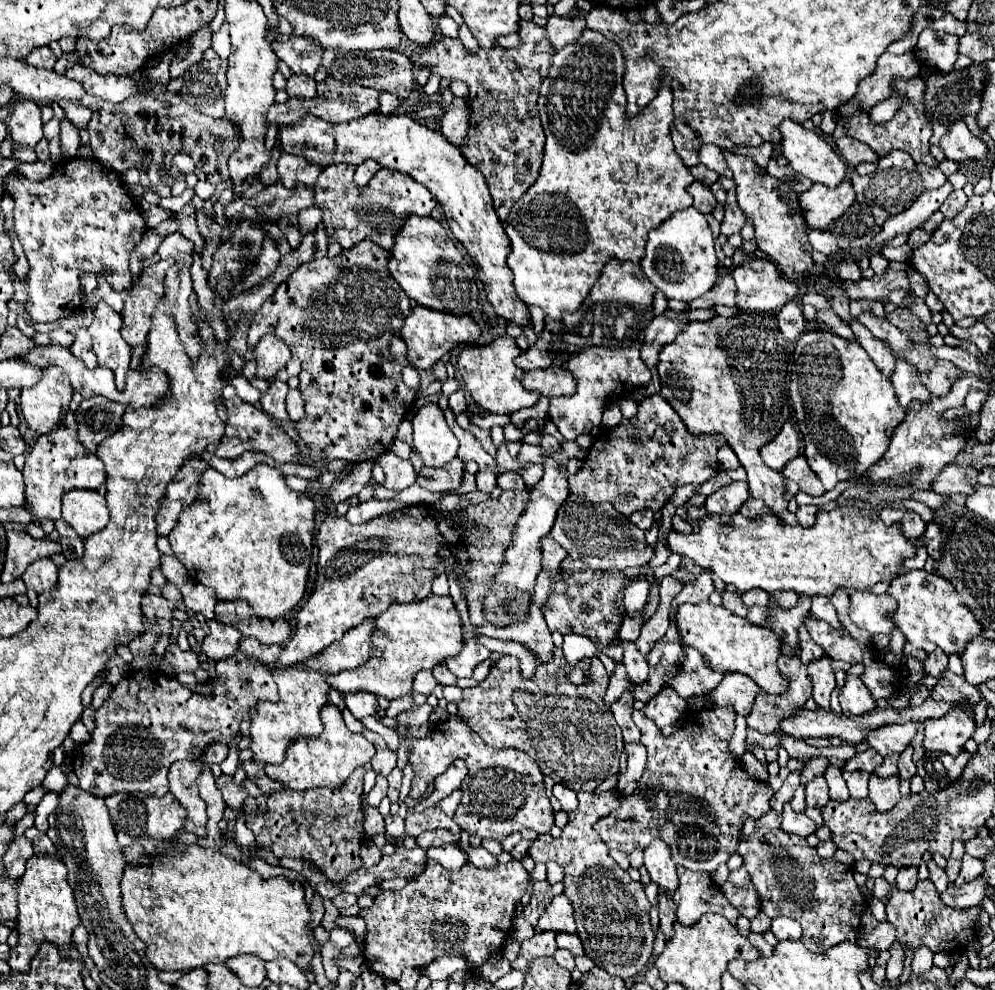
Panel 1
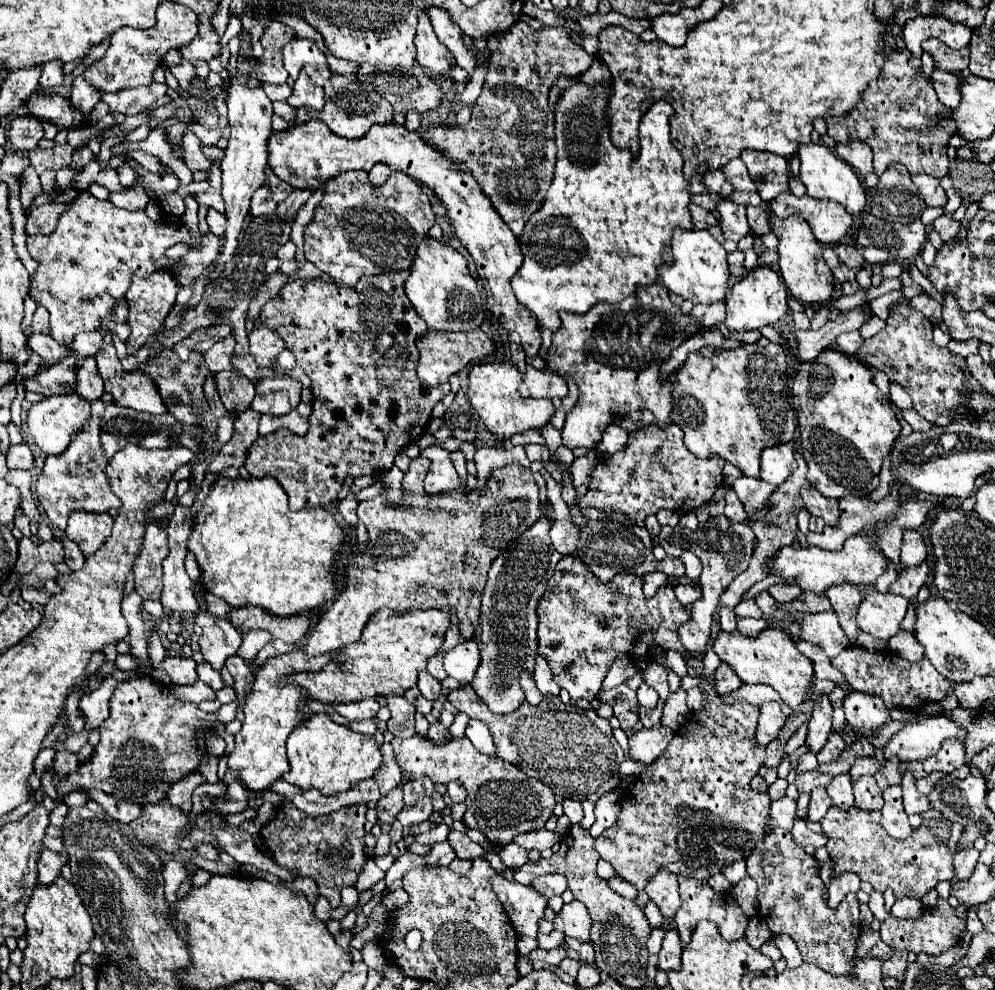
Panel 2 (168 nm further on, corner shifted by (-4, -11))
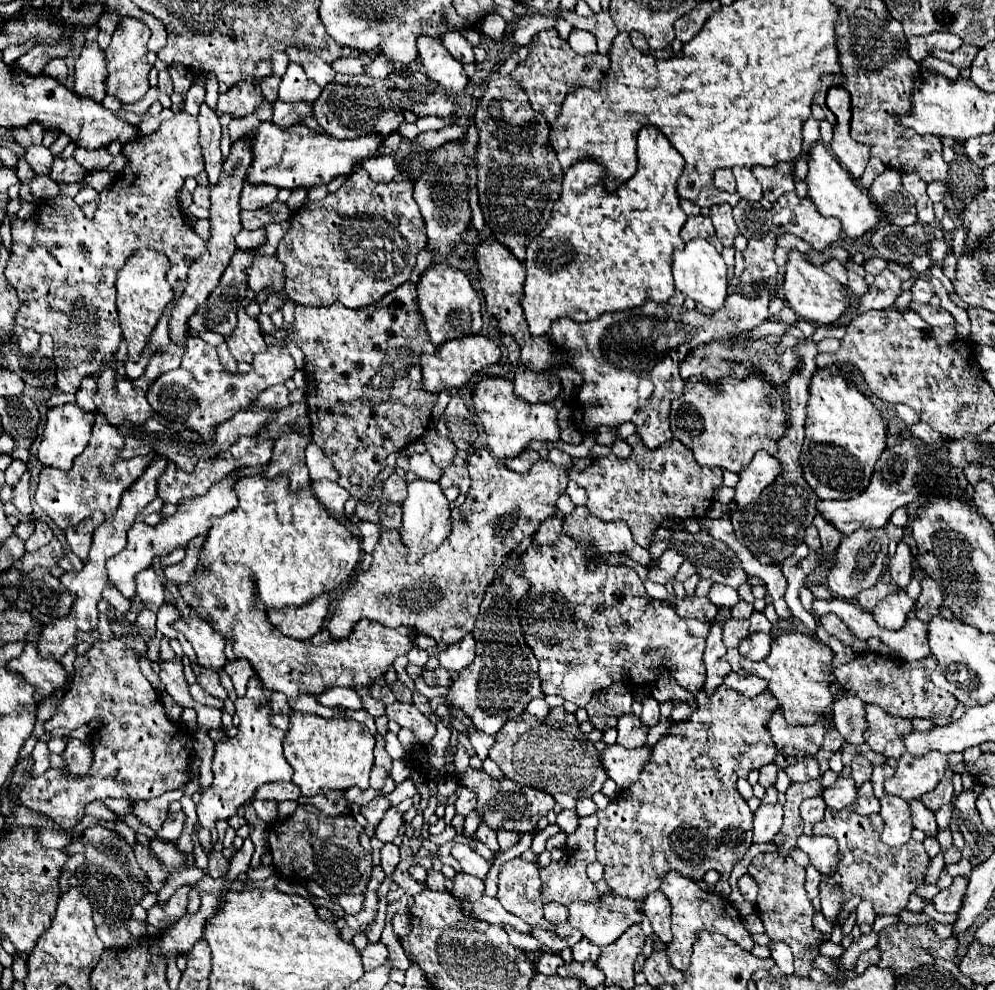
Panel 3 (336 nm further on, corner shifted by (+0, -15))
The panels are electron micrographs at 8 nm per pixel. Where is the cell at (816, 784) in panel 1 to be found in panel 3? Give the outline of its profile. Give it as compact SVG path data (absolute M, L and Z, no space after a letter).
M821 795L811 797L811 799L805 799L801 803L801 817L803 817L803 821L809 823L809 825L819 823L823 819L823 815L825 815L825 807L827 805L825 805L825 801L823 801Z

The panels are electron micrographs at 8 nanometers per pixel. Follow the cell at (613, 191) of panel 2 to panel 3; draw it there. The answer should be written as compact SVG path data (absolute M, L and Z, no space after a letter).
M647 125L639 131L637 137L637 171L627 183L609 193L605 187L605 167L583 159L565 171L563 191L553 207L553 215L547 227L527 245L525 269L527 279L523 287L523 311L533 335L545 335L551 329L551 323L559 317L573 321L591 321L603 313L625 311L631 307L643 305L647 299L655 303L667 303L675 291L671 275L671 255L675 249L681 249L685 243L679 237L681 227L687 221L687 215L679 207L679 195L675 183L683 171L683 157L679 151L665 139L665 135Z

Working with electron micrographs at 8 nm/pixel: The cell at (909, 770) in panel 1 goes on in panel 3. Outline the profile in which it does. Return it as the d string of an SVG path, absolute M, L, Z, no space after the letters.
M919 799L909 801L909 811L911 811L911 819L913 819L913 827L927 831L927 833L937 833L937 823L935 823L935 815L933 811L929 811Z

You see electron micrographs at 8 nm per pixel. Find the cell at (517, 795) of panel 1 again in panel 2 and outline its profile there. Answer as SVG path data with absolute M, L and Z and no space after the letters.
M413 735L411 739L397 737L393 741L393 751L401 771L409 775L411 781L427 775L435 783L463 783L467 789L467 813L463 817L463 823L467 829L481 829L491 843L507 845L515 835L543 829L545 821L553 815L553 807L557 801L551 787L537 779L529 779L511 763L479 753L467 737L449 739L441 745L431 743L429 739L419 735Z

